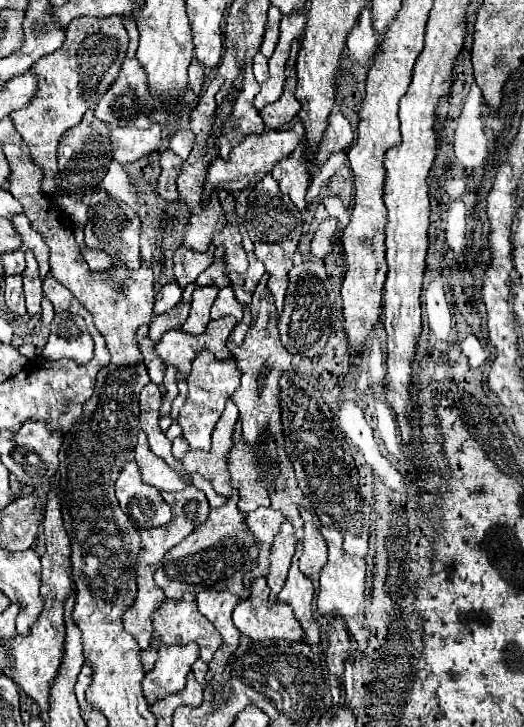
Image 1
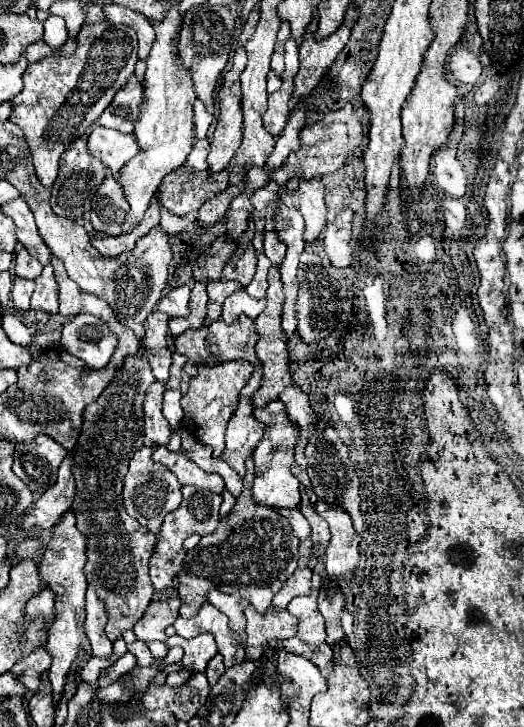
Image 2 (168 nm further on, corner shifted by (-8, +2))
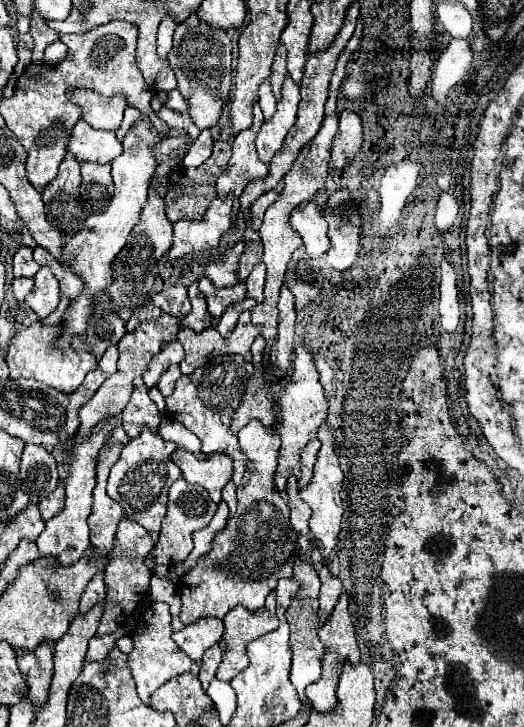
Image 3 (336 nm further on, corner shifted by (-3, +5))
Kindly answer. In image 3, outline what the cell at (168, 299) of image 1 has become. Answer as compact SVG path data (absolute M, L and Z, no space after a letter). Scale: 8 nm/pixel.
M167 287L165 291L153 295L153 303L163 309L163 313L183 317L191 311L191 303L187 297L187 287Z

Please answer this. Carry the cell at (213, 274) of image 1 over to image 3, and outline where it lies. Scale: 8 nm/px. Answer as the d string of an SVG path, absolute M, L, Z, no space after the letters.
M247 229L243 235L243 241L246 243L245 251L243 251L243 255L239 257L239 271L237 271L237 277L239 277L241 281L247 279L247 275L249 275L254 266L262 260L263 255L263 243L257 231Z

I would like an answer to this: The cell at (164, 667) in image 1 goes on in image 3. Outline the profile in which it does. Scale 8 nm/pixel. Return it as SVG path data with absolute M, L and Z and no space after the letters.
M199 619L191 625L187 625L183 631L173 633L173 641L193 659L193 661L201 661L203 653L217 645L219 639L223 635L223 621L219 619Z

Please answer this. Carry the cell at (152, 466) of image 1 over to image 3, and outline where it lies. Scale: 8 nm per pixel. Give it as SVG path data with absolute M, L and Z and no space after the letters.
M177 449L171 455L173 463L181 469L183 479L187 483L199 483L209 491L209 497L219 503L221 501L221 489L233 475L233 463L223 453L213 453L207 459L199 461L195 455L191 455L185 449Z

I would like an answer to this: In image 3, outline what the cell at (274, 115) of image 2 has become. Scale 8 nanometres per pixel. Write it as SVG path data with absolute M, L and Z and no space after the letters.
M287 75L283 89L281 89L281 99L277 103L277 111L269 121L263 121L263 125L257 133L257 139L255 139L259 159L263 159L263 163L271 161L271 157L283 145L287 131L295 125L297 103L299 103L299 87L291 79L291 75Z

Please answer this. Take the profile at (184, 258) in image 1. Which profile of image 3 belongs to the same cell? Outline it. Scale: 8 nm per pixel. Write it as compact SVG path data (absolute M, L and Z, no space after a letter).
M243 241L235 243L233 247L225 249L223 253L211 257L205 265L205 273L203 277L211 279L215 287L227 287L227 285L235 285L239 283L237 275L235 275L235 267L239 263L239 255L243 253Z

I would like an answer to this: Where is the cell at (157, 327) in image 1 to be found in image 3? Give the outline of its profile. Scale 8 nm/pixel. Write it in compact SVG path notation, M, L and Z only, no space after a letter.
M191 283L189 287L189 299L191 299L191 305L193 309L181 317L181 327L191 327L193 331L203 331L205 327L211 327L213 325L213 319L211 315L207 315L207 303L203 299L203 293L197 289L197 283Z

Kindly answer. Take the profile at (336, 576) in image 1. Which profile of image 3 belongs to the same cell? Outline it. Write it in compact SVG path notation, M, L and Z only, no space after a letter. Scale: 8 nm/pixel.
M329 425L319 427L319 441L321 441L321 449L317 455L317 463L315 463L315 471L313 477L309 481L309 485L305 489L301 489L301 497L303 501L313 509L313 517L311 517L311 531L313 535L321 541L323 545L323 555L329 561L331 553L337 547L339 541L339 531L341 531L341 519L343 519L343 505L341 505L341 481L343 481L343 471L339 467L339 461L335 457L333 445L335 445L335 437L333 437L333 429Z

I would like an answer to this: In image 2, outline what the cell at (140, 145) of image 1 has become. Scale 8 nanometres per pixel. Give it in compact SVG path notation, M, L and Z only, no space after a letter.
M94 126L88 134L88 152L102 160L110 172L118 172L140 152L140 148L134 134L120 134L118 130Z

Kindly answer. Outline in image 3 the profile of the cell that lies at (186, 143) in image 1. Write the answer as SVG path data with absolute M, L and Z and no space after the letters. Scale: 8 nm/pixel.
M203 129L201 135L193 141L189 153L183 157L183 165L185 167L199 167L211 155L211 149L213 149L211 131L209 129Z

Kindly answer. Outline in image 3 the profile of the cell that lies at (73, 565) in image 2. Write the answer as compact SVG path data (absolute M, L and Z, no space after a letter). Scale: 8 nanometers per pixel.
M107 419L95 427L91 433L91 439L87 443L75 443L75 463L71 467L61 467L59 469L59 479L65 483L65 507L59 511L55 517L51 517L45 523L43 533L37 539L37 547L45 557L55 559L55 567L71 567L75 565L83 551L89 547L89 527L87 527L87 517L91 513L91 503L93 503L93 487L95 487L95 455L103 447L111 433L111 425Z

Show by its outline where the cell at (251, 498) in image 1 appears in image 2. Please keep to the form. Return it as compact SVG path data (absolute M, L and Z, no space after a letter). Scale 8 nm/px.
M272 400L262 408L254 410L254 416L266 424L266 432L262 442L254 450L254 464L256 464L256 478L252 494L260 504L266 506L282 506L282 508L298 508L300 504L300 482L290 472L290 466L294 462L294 446L300 438L300 430L296 424L288 418L288 412L280 400Z

